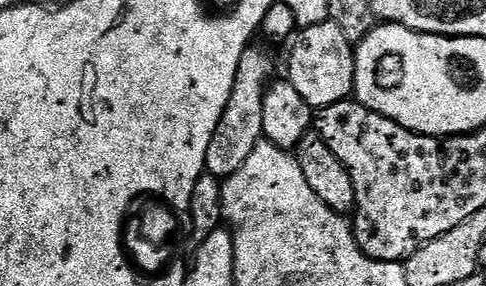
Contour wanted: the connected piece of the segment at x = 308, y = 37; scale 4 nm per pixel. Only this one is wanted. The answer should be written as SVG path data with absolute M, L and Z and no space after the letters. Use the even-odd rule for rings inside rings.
M327 20L306 29L298 28L292 41L287 80L293 84L295 91L299 91L299 95L303 95L305 102L314 111L350 100L354 96L355 45L347 39L347 35L343 35L334 21Z

